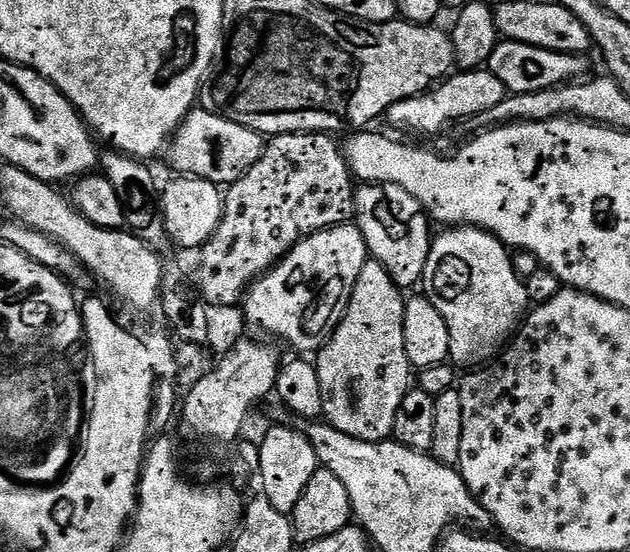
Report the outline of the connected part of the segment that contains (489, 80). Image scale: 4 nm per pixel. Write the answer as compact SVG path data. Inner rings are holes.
M488 68L462 70L451 73L425 94L419 94L416 98L405 98L392 104L386 110L384 118L394 126L411 126L422 134L438 134L453 122L462 122L465 118L477 119L479 114L496 108L496 104L500 104L506 97L508 97L506 86L500 84L500 79Z

